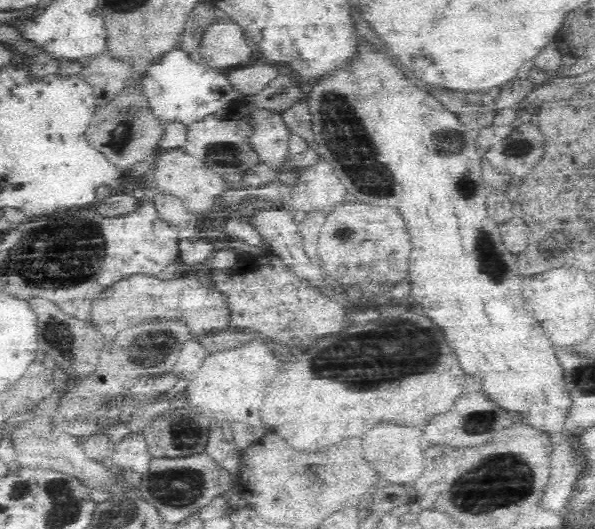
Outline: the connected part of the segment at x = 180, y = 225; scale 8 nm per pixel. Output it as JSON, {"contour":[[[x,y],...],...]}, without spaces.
{"contour":[[[157,191],[157,195],[153,195],[150,200],[155,203],[159,219],[177,227],[181,233],[181,239],[197,237],[199,233],[199,231],[195,231],[197,229],[195,225],[198,225],[198,221],[195,219],[197,215],[191,215],[191,212],[187,213],[187,208],[178,197]]]}

